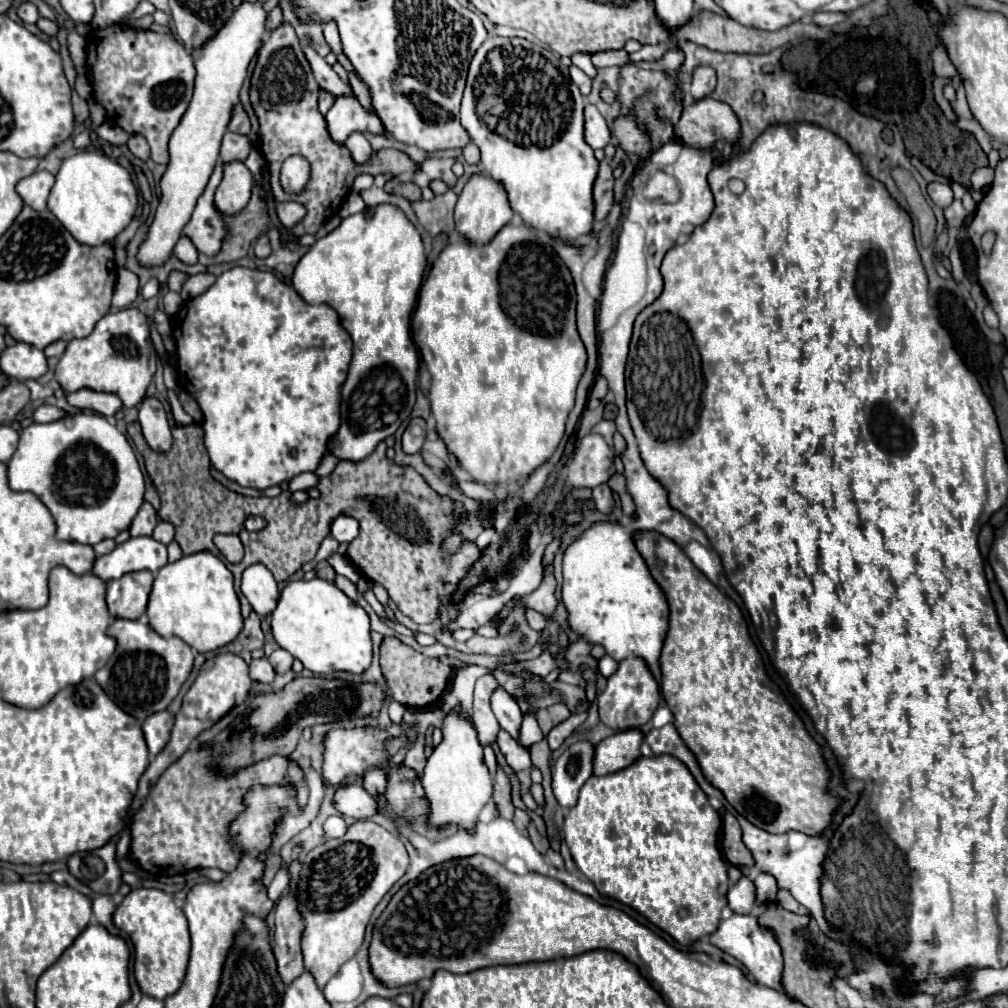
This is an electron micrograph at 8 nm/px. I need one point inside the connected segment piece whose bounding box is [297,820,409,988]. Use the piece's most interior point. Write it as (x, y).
(342, 880)

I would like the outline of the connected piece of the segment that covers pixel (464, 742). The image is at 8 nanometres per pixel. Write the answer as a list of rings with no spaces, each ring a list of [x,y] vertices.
[[[451,710],[449,714],[445,714],[441,732],[443,732],[443,740],[429,756],[421,776],[425,796],[431,802],[431,816],[427,824],[445,826],[449,822],[455,822],[461,828],[473,830],[479,812],[491,800],[493,794],[491,774],[483,760],[483,746],[479,742],[473,720],[469,720],[461,712]]]

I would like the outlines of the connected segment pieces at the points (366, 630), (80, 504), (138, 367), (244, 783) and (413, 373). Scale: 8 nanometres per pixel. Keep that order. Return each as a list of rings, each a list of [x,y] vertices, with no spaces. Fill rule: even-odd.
[[[321,578],[287,582],[277,608],[271,612],[271,628],[277,644],[317,676],[331,672],[363,674],[371,666],[373,642],[369,614],[333,582]]]
[[[67,414],[51,424],[31,424],[19,436],[19,446],[7,464],[9,488],[15,492],[31,492],[49,508],[55,518],[57,540],[95,546],[105,538],[115,538],[127,530],[143,504],[143,472],[127,438],[99,414]]]
[[[125,308],[105,314],[89,336],[67,344],[67,350],[55,368],[55,380],[65,392],[81,388],[111,392],[121,398],[123,408],[135,408],[145,398],[145,390],[155,376],[155,364],[149,362],[149,358],[151,338],[147,316],[137,308]]]
[[[187,750],[177,762],[173,762],[157,780],[157,784],[149,790],[143,806],[139,812],[133,816],[131,824],[131,852],[129,856],[147,872],[155,876],[173,876],[173,874],[183,874],[187,870],[195,868],[221,868],[223,872],[231,872],[237,862],[239,854],[231,850],[229,846],[229,834],[227,826],[237,814],[243,810],[243,796],[253,784],[277,784],[285,776],[287,768],[287,758],[283,756],[271,756],[267,760],[261,760],[253,764],[251,768],[245,768],[237,774],[229,776],[215,776],[213,772],[213,760],[211,760],[211,750]]]
[[[379,204],[365,212],[345,218],[333,232],[317,240],[309,252],[299,260],[293,274],[293,288],[307,304],[329,304],[337,310],[343,328],[353,338],[353,360],[349,376],[343,384],[341,428],[335,434],[335,444],[329,448],[339,460],[359,462],[367,458],[375,446],[401,426],[415,404],[415,382],[419,368],[419,354],[409,334],[411,312],[417,302],[417,292],[427,266],[425,248],[419,230],[407,220],[401,208],[393,204]]]

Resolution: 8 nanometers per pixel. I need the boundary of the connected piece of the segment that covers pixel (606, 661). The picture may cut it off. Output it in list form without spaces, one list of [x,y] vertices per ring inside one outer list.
[[[603,656],[601,660],[599,660],[599,672],[605,676],[605,678],[609,678],[609,676],[613,676],[615,674],[615,668],[617,668],[619,664],[611,658],[611,656]]]

